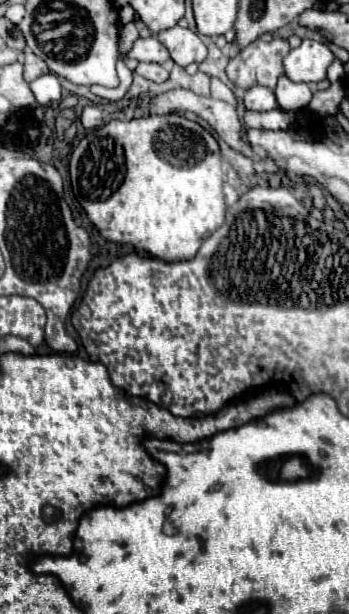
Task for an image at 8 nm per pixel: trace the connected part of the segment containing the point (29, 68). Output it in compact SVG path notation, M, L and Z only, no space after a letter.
M28 52L26 54L26 62L24 62L24 80L32 82L32 80L36 80L42 74L48 74L46 62L42 62L42 58L38 58L36 54Z

